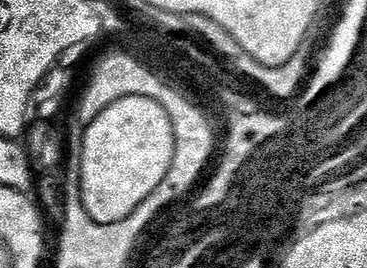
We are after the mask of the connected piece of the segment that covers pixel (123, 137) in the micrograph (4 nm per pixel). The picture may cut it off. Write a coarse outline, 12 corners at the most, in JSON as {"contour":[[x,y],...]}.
{"contour":[[116,99],[85,126],[82,202],[128,219],[174,162],[168,111]]}

